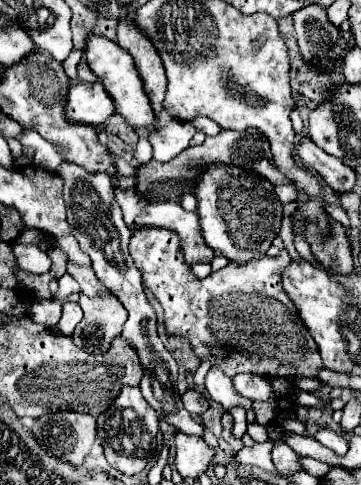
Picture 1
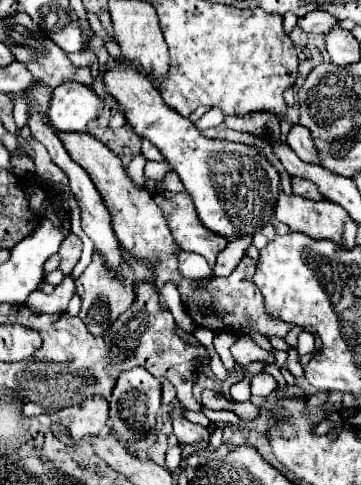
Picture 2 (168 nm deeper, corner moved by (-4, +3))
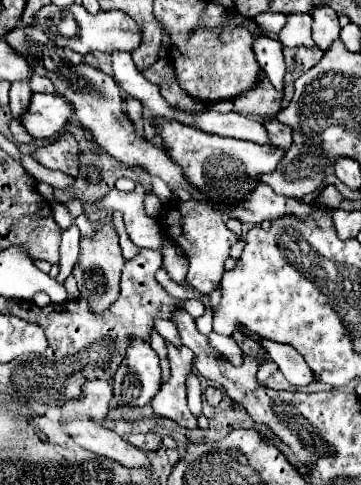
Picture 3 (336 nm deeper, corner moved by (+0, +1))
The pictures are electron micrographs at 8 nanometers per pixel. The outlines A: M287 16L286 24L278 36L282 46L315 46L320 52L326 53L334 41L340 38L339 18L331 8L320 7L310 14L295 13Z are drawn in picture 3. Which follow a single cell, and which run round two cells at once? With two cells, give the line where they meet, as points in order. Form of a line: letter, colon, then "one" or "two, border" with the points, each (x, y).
A: two, border (310, 14), (312, 19), (311, 39), (315, 45)

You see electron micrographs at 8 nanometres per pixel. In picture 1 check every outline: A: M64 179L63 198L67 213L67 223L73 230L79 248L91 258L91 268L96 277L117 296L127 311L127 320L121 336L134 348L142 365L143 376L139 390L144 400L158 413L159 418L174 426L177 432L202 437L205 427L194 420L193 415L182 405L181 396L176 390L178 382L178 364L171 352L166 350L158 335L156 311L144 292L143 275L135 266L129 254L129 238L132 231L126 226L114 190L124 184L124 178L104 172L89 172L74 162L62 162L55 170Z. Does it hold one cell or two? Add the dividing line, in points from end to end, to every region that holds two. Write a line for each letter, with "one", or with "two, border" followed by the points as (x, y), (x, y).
A: one

